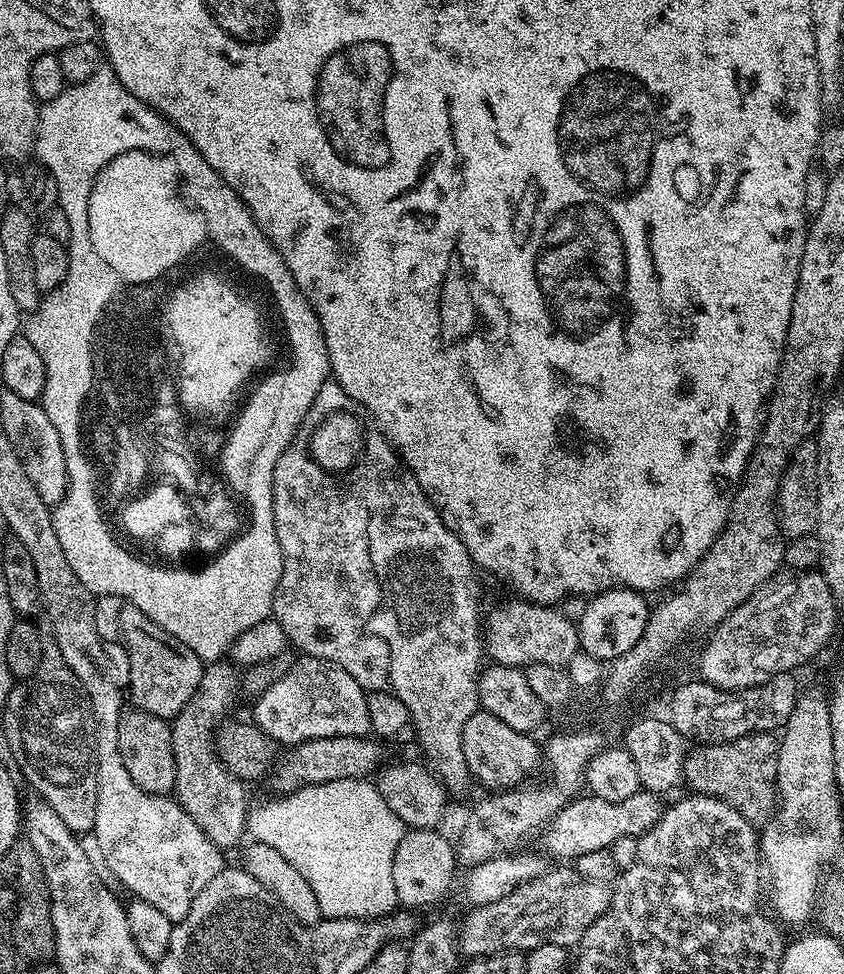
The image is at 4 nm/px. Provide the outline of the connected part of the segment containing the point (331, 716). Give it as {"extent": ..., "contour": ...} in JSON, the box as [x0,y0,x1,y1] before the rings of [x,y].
{"extent":[251,655,372,746],"contour":[[[301,655],[290,671],[255,697],[253,704],[256,705],[252,708],[251,719],[280,746],[295,746],[314,738],[367,737],[372,731],[370,714],[366,710],[366,689],[346,670],[316,656]]]}

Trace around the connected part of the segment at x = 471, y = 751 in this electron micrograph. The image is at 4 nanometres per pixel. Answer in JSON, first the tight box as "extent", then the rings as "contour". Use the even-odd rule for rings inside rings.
{"extent":[462,710,542,790],"contour":[[[483,710],[474,713],[462,730],[462,754],[466,754],[466,766],[471,770],[475,783],[477,785],[480,783],[484,790],[507,790],[525,783],[531,777],[528,775],[536,767],[539,769],[542,764],[541,745],[539,743],[536,745],[532,739],[529,733],[506,726],[506,722],[502,722],[502,718],[494,718],[494,714]]]}

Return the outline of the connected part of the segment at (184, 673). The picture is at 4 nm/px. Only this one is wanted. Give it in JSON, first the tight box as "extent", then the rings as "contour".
{"extent":[116,602,205,721],"contour":[[[127,602],[121,603],[119,606],[121,608],[120,613],[116,616],[116,624],[120,627],[120,636],[124,639],[125,650],[128,651],[126,688],[130,693],[131,703],[150,714],[171,721],[179,714],[186,702],[189,702],[193,697],[194,690],[197,689],[198,682],[202,679],[205,661],[200,660],[198,654],[194,654],[194,650],[190,650],[190,646],[178,642],[178,638],[174,638],[174,634],[162,630],[162,626],[158,626],[153,620],[146,618],[146,614],[142,614],[142,610],[138,610],[138,606]]]}

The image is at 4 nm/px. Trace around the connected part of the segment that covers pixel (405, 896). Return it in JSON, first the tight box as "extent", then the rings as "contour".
{"extent":[394,828,458,909],"contour":[[[414,828],[405,831],[398,850],[394,850],[394,890],[397,901],[405,909],[428,908],[443,898],[448,887],[457,879],[458,852],[443,836],[443,831],[435,828]]]}

